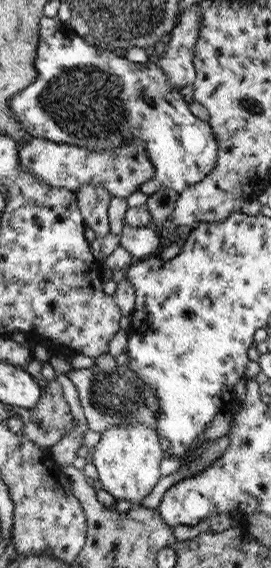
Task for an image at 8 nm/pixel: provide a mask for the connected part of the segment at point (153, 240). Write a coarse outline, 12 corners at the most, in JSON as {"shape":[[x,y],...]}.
{"shape":[[124,224],[120,246],[134,261],[162,248],[159,233],[148,226]]}

